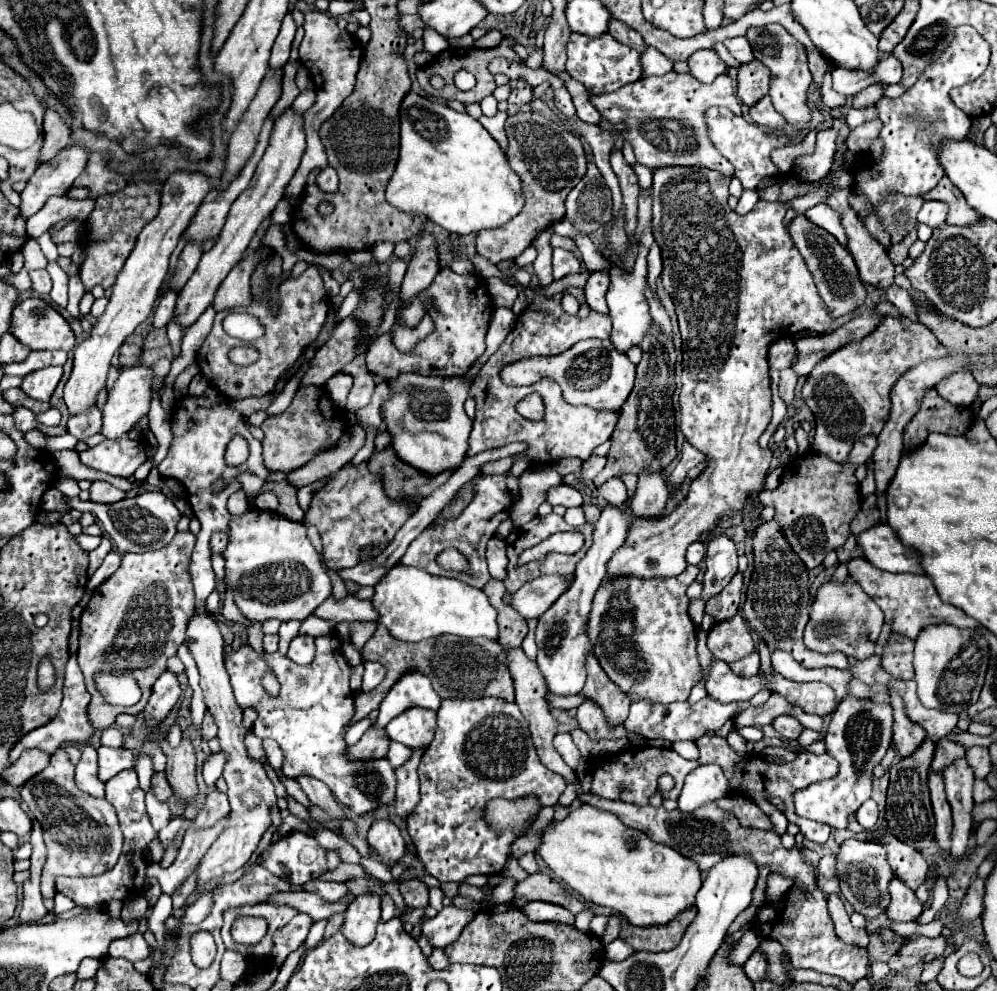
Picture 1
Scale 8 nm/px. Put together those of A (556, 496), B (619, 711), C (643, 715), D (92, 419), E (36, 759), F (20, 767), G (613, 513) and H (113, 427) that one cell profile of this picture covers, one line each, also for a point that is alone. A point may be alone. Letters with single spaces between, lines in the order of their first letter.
A
B
C
D
E F
G
H

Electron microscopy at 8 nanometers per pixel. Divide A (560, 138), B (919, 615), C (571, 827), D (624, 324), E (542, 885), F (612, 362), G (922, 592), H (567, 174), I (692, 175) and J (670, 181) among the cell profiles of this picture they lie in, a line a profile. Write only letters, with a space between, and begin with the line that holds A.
A H
B G
C
D
E
F
I J

